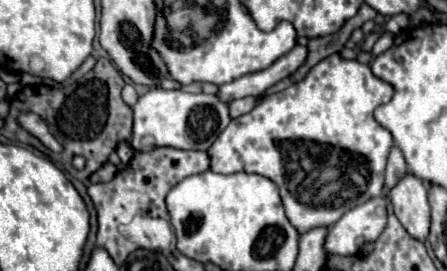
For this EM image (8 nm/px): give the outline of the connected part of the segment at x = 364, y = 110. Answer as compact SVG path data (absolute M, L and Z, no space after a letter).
M338 54L328 56L318 62L302 82L262 98L254 110L234 118L208 150L212 156L212 172L248 172L270 178L280 188L286 216L298 232L316 226L332 226L350 208L382 194L384 168L394 140L392 134L374 120L374 110L390 102L392 94L392 86L378 80L368 64L342 60Z

